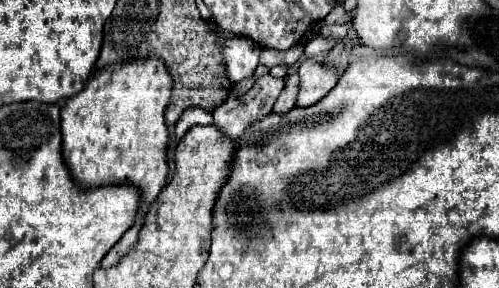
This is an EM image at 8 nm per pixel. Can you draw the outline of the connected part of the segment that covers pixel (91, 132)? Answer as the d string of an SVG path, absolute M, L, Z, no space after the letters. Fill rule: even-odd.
M134 57L98 69L88 79L86 87L66 99L62 107L62 155L74 181L92 189L98 185L130 183L142 191L142 205L136 223L102 259L104 269L114 267L138 241L142 219L168 179L168 127L164 111L170 103L172 75L160 57Z

